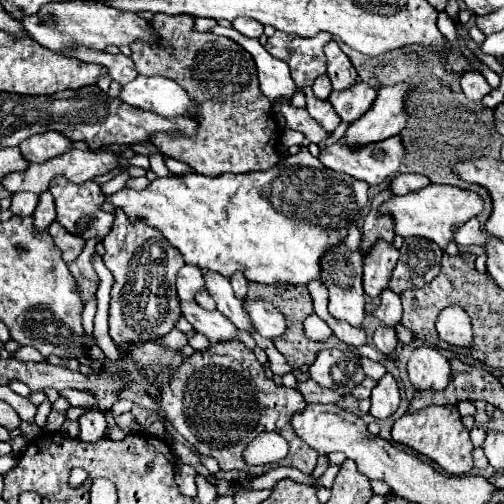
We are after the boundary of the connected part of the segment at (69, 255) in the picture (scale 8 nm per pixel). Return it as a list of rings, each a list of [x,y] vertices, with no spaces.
[[[54,221],[54,223],[48,227],[48,233],[52,235],[54,243],[56,243],[58,249],[62,251],[62,257],[64,257],[66,263],[72,263],[72,261],[80,255],[82,247],[84,247],[84,239],[82,239],[82,237],[76,237],[76,235],[68,233],[58,221]]]

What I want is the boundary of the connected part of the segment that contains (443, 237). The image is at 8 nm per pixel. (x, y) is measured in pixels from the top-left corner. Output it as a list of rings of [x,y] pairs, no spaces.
[[[430,183],[428,187],[412,191],[402,197],[392,197],[380,207],[380,213],[390,213],[394,217],[396,235],[430,239],[436,245],[440,245],[442,251],[446,251],[448,243],[454,241],[456,229],[466,221],[470,221],[472,217],[478,217],[482,211],[484,211],[484,201],[478,193],[452,185],[436,185],[436,183]]]

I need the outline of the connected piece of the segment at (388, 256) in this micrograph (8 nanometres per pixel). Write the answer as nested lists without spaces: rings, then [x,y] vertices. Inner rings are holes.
[[[376,241],[376,249],[364,255],[364,291],[370,297],[380,295],[388,287],[390,273],[398,261],[398,249],[386,241]]]

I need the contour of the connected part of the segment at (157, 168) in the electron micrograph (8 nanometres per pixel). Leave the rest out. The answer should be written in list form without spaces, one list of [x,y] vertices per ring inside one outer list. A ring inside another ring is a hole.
[[[161,154],[149,156],[151,161],[150,169],[160,178],[162,177],[178,177],[172,171],[169,171],[165,165],[164,157]]]

